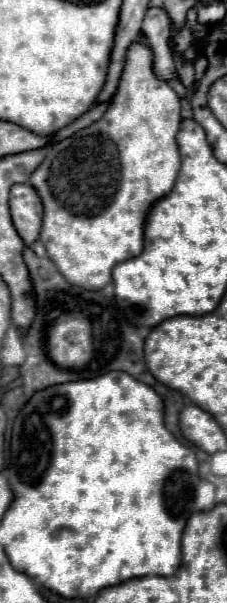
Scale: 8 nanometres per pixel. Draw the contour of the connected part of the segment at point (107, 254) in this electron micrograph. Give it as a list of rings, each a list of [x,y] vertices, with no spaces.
[[[145,35],[129,47],[125,69],[109,109],[87,129],[55,143],[43,163],[33,171],[31,185],[43,201],[41,243],[63,277],[83,289],[101,289],[111,283],[111,269],[143,251],[143,225],[155,199],[171,191],[181,161],[175,135],[181,123],[179,95],[153,71],[153,49]]]

